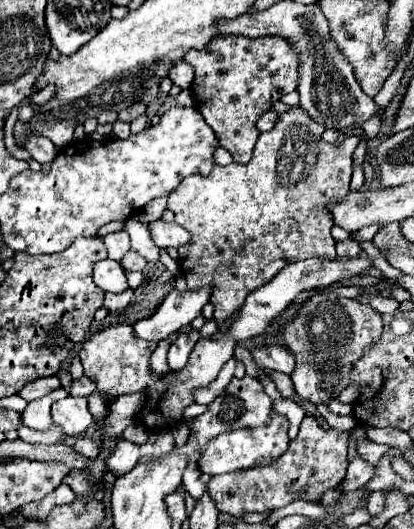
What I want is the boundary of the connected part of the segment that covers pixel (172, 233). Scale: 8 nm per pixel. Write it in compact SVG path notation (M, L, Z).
M162 220L150 224L150 234L152 234L154 244L160 248L170 248L170 246L180 248L180 246L186 246L190 242L188 230L184 230L178 224L166 224Z

